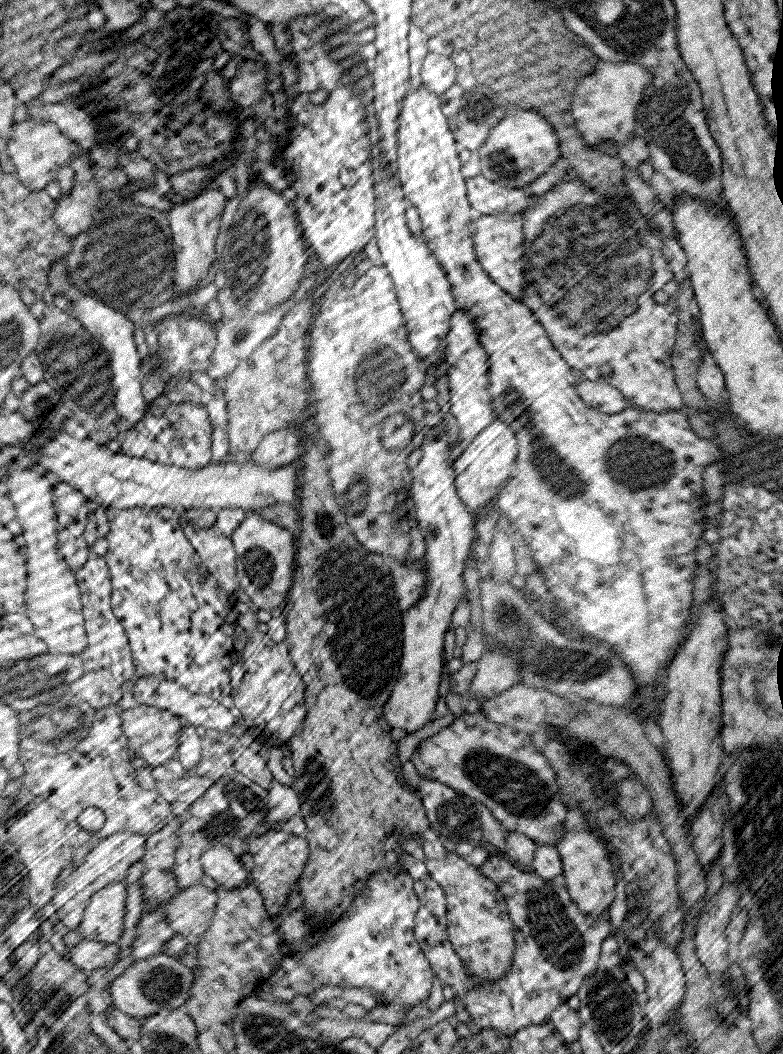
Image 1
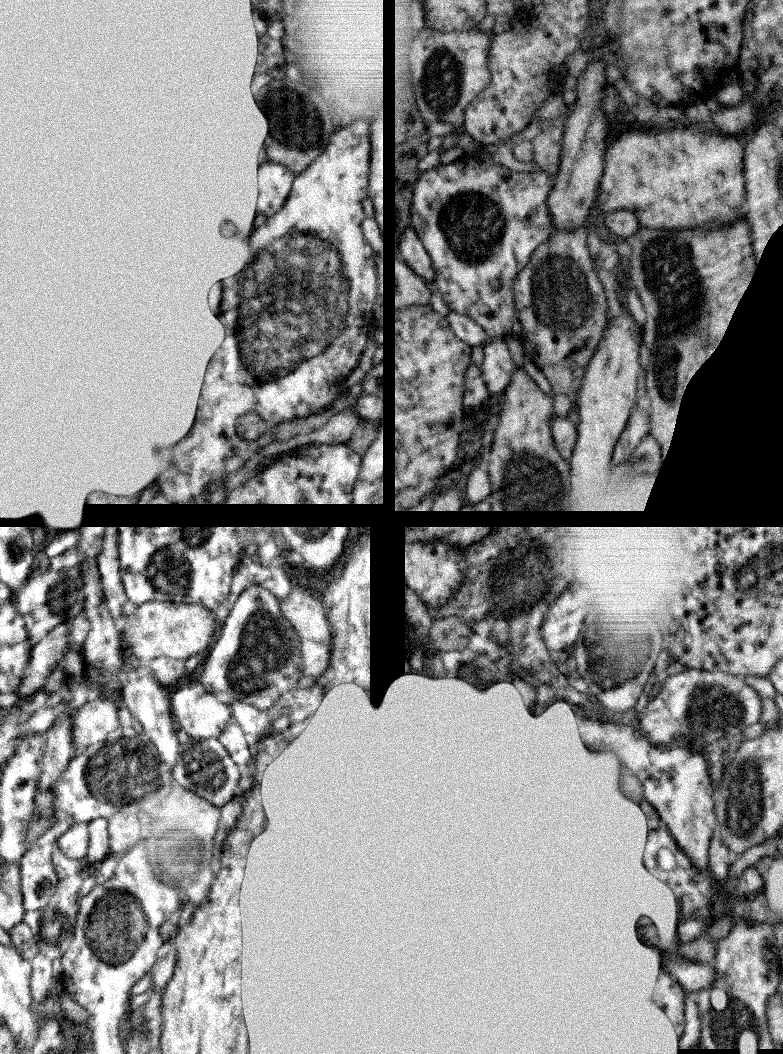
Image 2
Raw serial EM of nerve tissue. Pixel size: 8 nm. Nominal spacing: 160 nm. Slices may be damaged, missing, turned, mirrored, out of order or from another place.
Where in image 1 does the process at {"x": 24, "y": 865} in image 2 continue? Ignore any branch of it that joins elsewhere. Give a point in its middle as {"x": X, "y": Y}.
{"x": 153, "y": 985}

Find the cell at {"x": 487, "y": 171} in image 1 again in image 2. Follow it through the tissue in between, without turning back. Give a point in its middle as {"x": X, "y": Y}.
{"x": 268, "y": 189}

